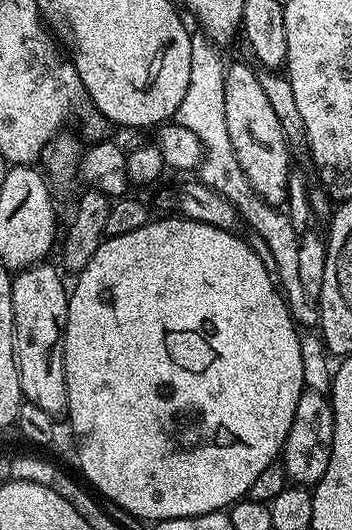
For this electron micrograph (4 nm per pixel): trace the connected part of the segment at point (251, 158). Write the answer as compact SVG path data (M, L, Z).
M243 61L236 62L225 70L225 125L229 128L229 141L233 141L233 153L237 153L237 162L240 163L242 172L260 198L272 205L286 204L287 182L293 170L292 164L290 165L292 152L283 136L281 122L277 121L277 116L257 81L256 68Z

